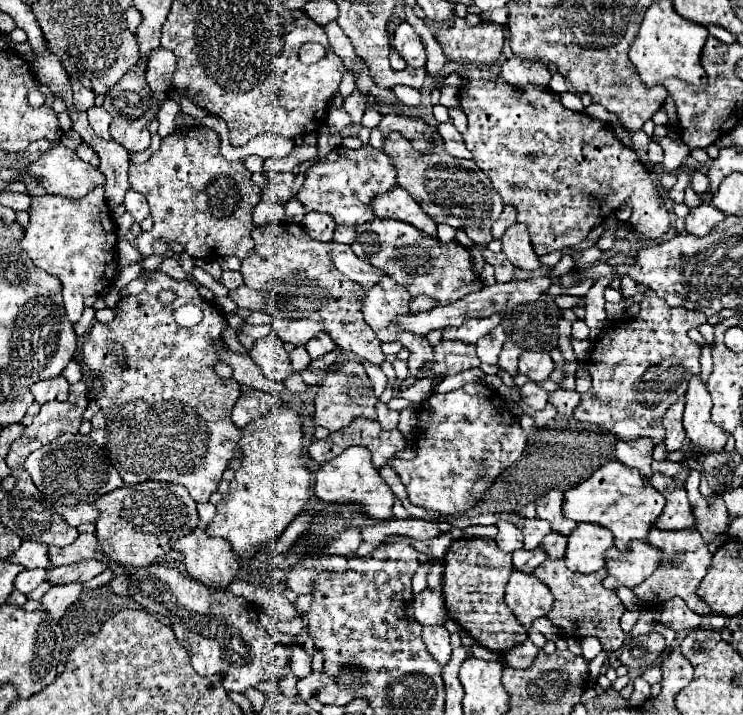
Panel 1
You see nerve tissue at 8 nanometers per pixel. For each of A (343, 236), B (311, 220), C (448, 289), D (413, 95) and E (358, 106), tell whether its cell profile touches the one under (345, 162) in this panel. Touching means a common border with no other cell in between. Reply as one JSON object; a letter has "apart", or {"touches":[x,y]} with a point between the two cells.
{"A":{"touches":[347,225]},"B":{"touches":[324,212]},"C":{"touches":[365,222]},"D":"apart","E":"apart"}

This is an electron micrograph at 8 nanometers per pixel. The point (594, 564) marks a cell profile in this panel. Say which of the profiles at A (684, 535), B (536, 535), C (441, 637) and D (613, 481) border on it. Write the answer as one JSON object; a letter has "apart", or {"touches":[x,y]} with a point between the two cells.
{"A":"apart","B":"apart","C":"apart","D":{"touches":[602,526]}}

